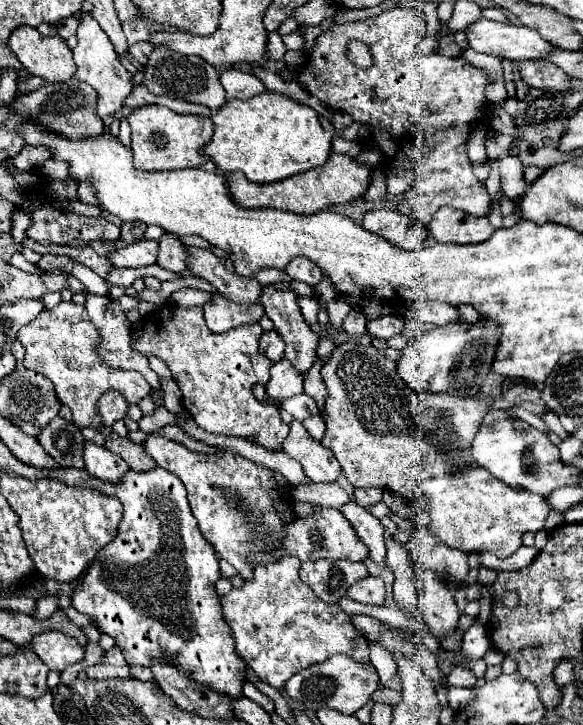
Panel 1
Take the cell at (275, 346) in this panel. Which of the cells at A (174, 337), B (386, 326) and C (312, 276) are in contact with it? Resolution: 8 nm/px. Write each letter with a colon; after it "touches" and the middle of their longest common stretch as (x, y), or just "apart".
A: touches (261, 351)
B: apart
C: apart

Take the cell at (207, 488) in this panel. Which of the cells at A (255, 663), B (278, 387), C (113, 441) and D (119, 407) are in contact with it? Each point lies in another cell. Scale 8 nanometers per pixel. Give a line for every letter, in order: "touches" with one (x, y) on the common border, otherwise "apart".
A: touches (252, 574)
B: apart
C: touches (149, 455)
D: apart

